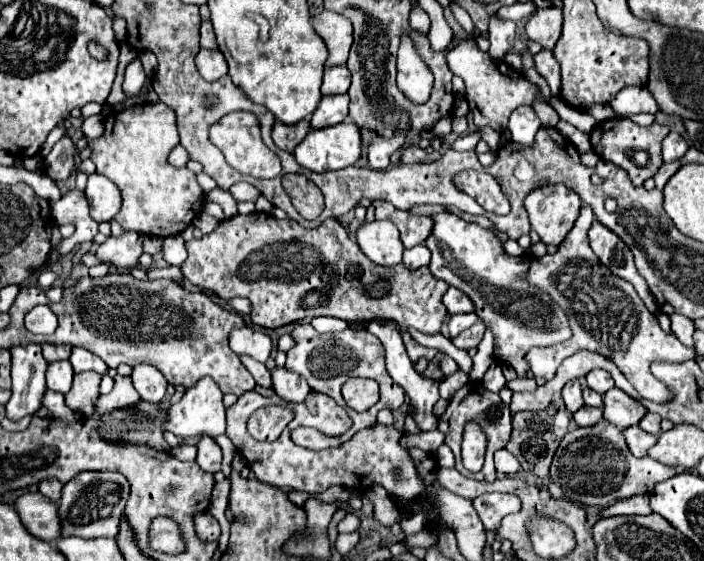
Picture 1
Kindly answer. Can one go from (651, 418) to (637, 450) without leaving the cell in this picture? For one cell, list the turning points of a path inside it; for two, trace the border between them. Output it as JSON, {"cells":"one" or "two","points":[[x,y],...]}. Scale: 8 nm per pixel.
{"cells":"two","points":[[639,425],[644,431],[646,431],[646,433],[651,433],[652,435],[658,436]]}

